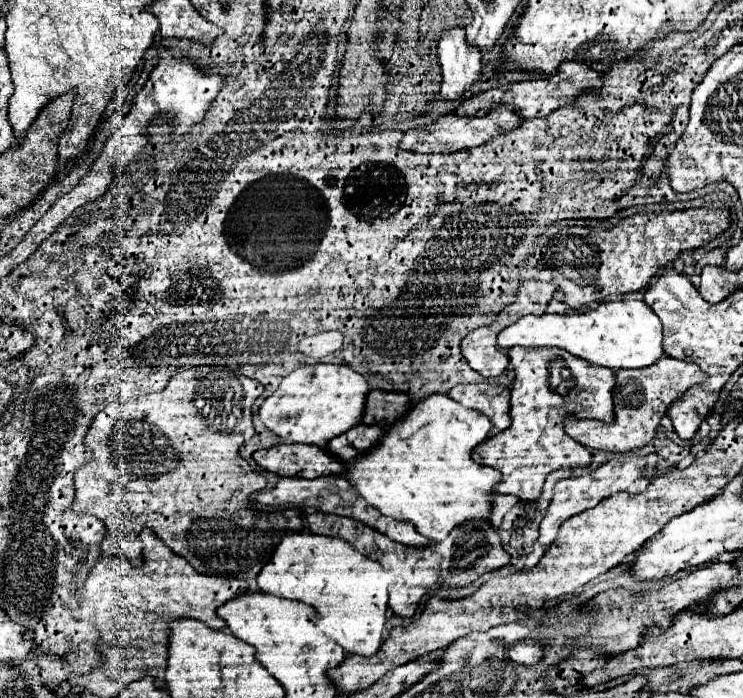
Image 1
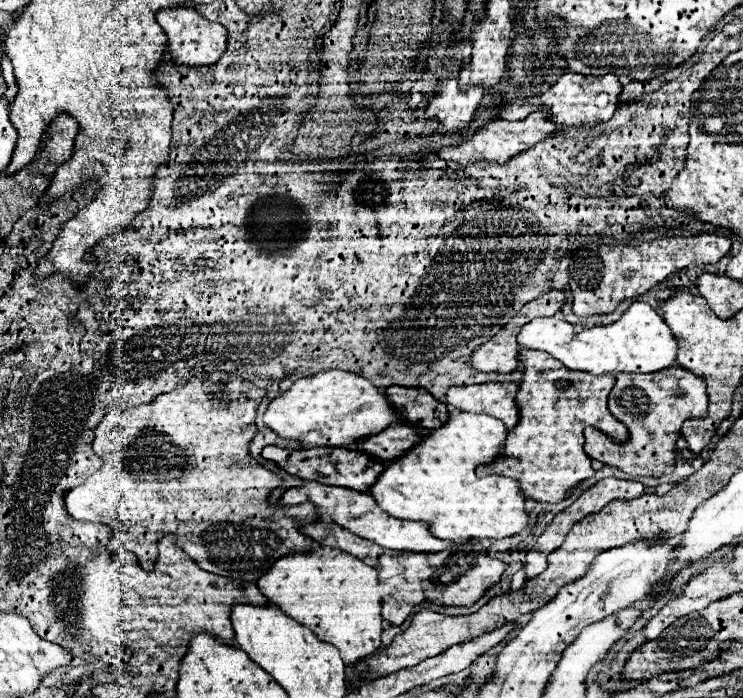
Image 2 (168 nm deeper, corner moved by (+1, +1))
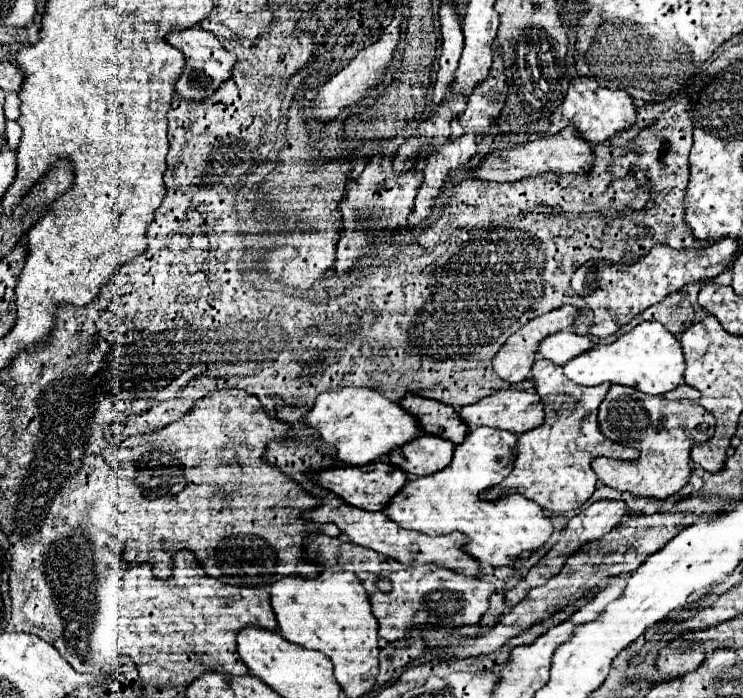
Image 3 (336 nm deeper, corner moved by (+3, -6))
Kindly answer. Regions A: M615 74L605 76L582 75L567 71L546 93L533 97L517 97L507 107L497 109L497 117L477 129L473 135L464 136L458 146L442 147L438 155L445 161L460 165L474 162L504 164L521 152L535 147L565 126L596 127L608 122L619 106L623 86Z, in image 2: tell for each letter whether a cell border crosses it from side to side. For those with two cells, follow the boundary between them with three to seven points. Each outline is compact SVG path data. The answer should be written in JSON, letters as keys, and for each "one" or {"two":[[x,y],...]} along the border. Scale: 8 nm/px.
{"A":{"two":[[497,117],[518,120],[523,119],[534,111],[542,110],[550,119],[562,126]]}}

